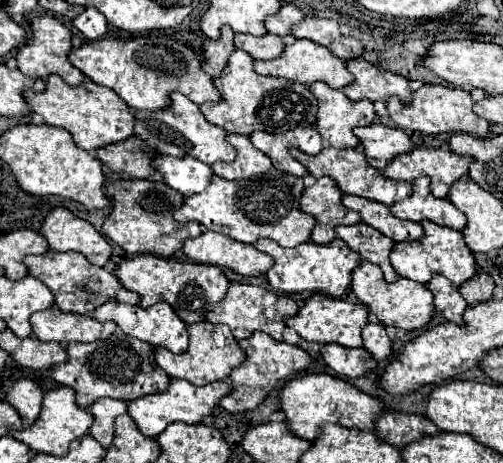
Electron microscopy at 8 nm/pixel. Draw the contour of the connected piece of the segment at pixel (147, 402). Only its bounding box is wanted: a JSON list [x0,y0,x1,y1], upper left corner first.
[128,380,232,438]

